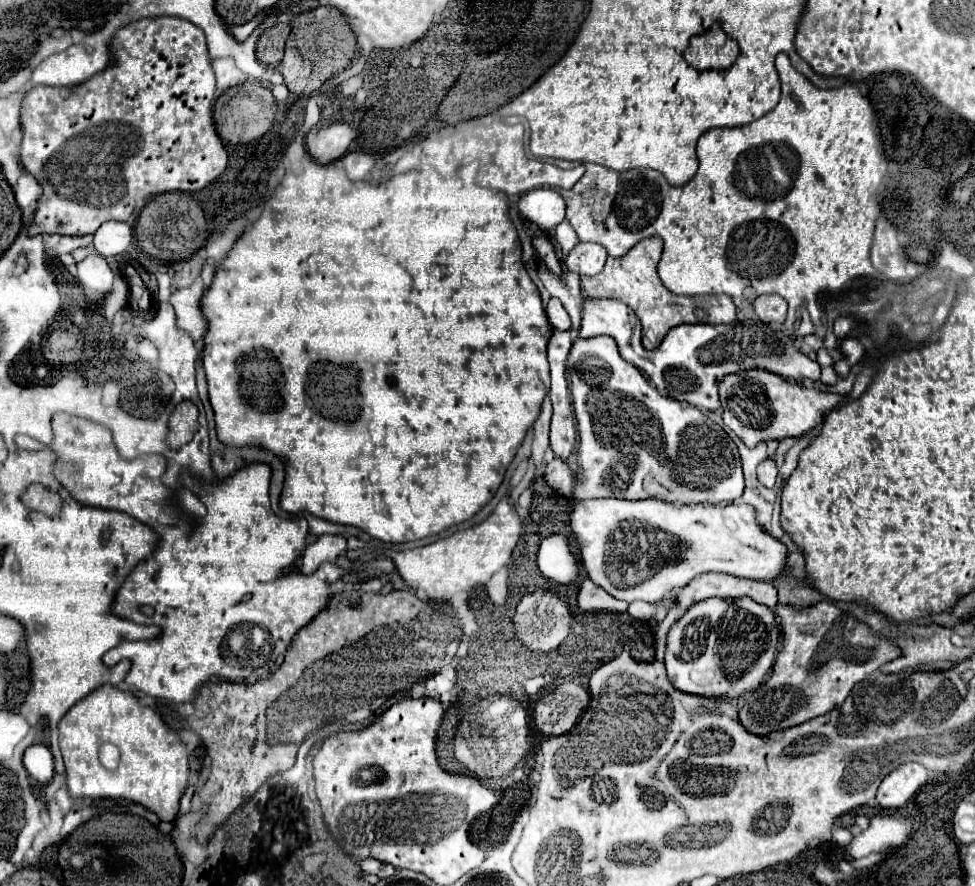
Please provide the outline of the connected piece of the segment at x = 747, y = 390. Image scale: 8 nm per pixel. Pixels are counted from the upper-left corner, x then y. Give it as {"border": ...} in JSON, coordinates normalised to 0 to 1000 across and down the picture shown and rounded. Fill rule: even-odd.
{"border":[[[770,416],[754,423],[744,423],[737,432],[737,448],[742,457],[744,480],[766,502],[774,505],[781,498],[789,495],[807,495],[819,493],[844,475],[846,466],[861,457],[863,446],[844,444],[836,439],[822,437],[811,432],[805,426],[783,416]]]}

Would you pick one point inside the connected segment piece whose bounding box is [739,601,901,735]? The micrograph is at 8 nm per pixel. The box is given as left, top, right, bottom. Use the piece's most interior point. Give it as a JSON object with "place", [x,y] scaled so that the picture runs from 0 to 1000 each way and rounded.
{"place":[845,738]}

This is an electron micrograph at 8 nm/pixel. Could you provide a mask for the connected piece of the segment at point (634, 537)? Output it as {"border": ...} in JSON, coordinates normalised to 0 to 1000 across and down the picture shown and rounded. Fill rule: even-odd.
{"border":[[[602,563],[594,565],[586,579],[586,599],[596,615],[596,635],[604,651],[631,676],[674,681],[692,665],[696,669],[713,649],[746,647],[764,653],[795,658],[807,647],[807,617],[791,606],[774,586],[774,574],[766,570],[686,570],[676,563]]]}

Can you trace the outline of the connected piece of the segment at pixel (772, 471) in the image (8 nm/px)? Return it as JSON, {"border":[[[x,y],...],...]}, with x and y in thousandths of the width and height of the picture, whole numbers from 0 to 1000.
{"border":[[[791,518],[783,520],[783,523],[776,527],[776,541],[778,541],[783,547],[794,549],[795,543],[797,543],[795,520],[791,520]]]}

